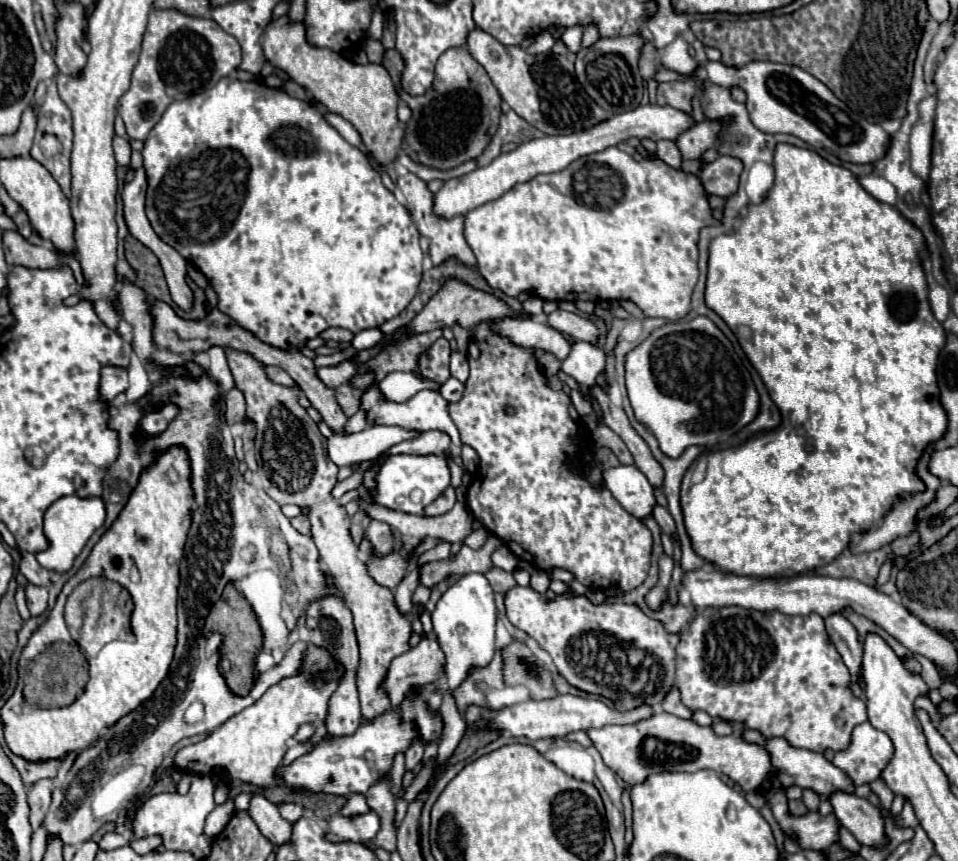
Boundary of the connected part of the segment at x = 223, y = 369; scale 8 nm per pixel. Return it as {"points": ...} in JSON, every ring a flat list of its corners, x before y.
{"points":[[209,347,209,357,211,357,211,365,209,365,209,375,219,383,221,391,229,391,235,383,233,383,233,375,227,367,227,359,225,359,225,349,223,347]]}

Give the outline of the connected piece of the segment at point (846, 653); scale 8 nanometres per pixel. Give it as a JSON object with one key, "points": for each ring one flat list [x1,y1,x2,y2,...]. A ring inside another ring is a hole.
{"points":[[835,613,831,617,825,619,825,627,827,627,827,633,833,641,833,645,837,647,837,651,841,653,845,665,849,667,851,671,851,677,853,677,853,685,851,689,855,691,855,695,861,695,861,689,857,685,857,671,861,667,861,655,863,655,863,647,861,643,857,641,857,631,855,627,841,615,841,613]]}

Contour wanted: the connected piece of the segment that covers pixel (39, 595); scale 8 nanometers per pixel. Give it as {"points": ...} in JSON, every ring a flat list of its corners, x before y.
{"points":[[29,583,25,589,25,595,27,595,27,607,33,617,41,615,47,609,47,589,45,587,37,587]]}

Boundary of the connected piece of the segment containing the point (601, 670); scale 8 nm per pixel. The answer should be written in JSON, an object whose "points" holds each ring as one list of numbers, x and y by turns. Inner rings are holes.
{"points":[[513,587,505,597,509,621,533,637,553,659,557,671,577,689,587,693,597,693,615,701,615,707,627,711,643,703,659,705,667,691,675,685,675,643,679,635,669,635,661,623,649,619,641,613,637,605,627,603,603,603,593,605,583,595,573,591,549,601,545,595,533,591,531,587]]}

